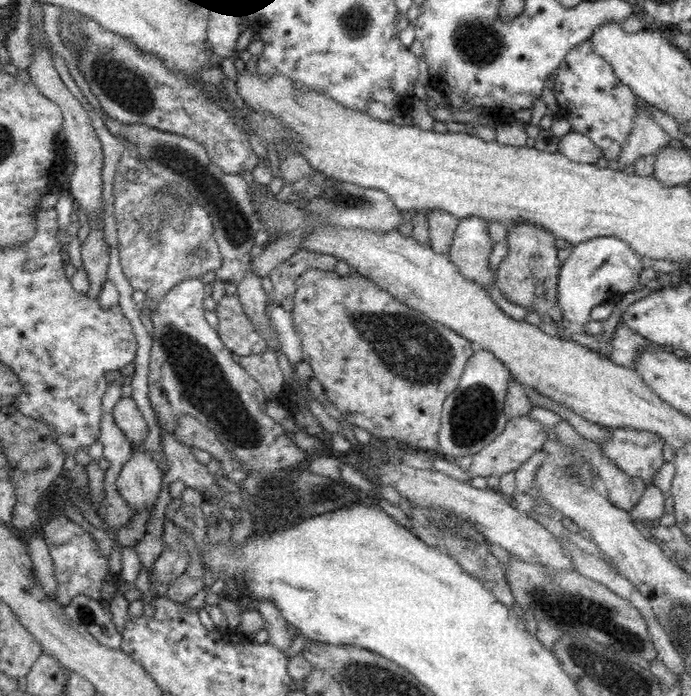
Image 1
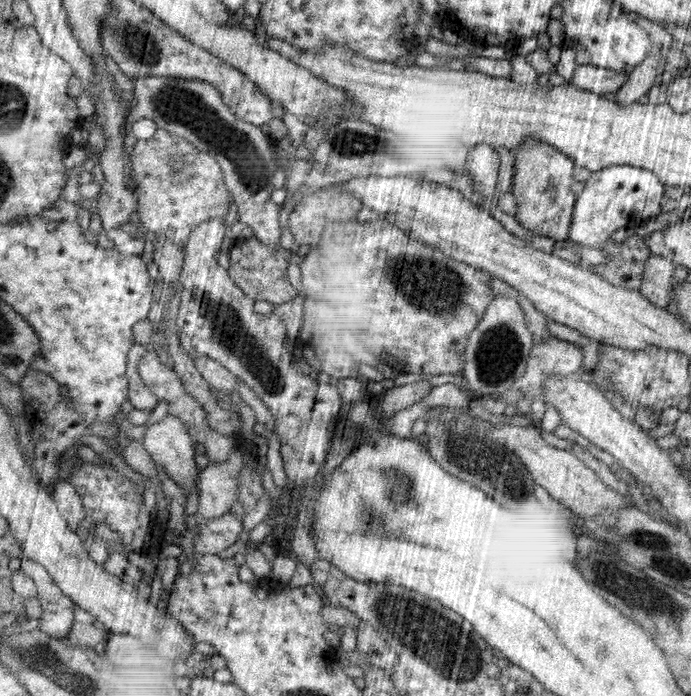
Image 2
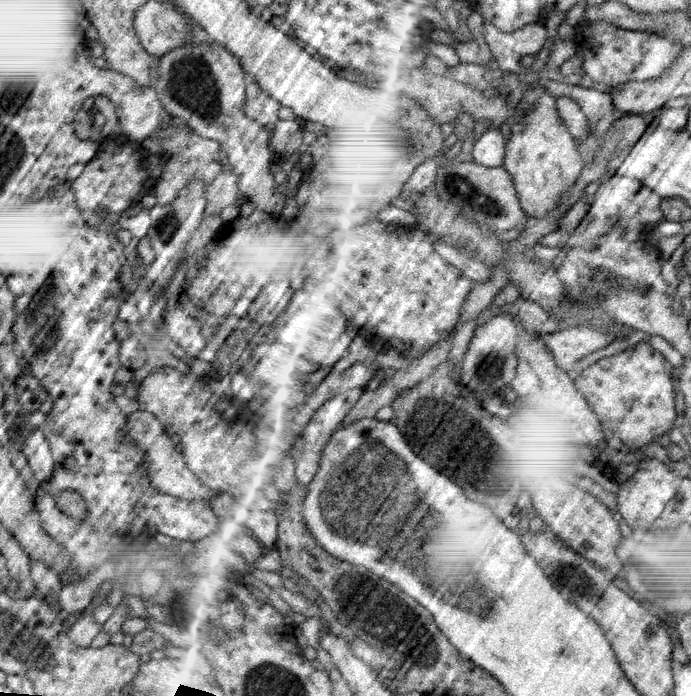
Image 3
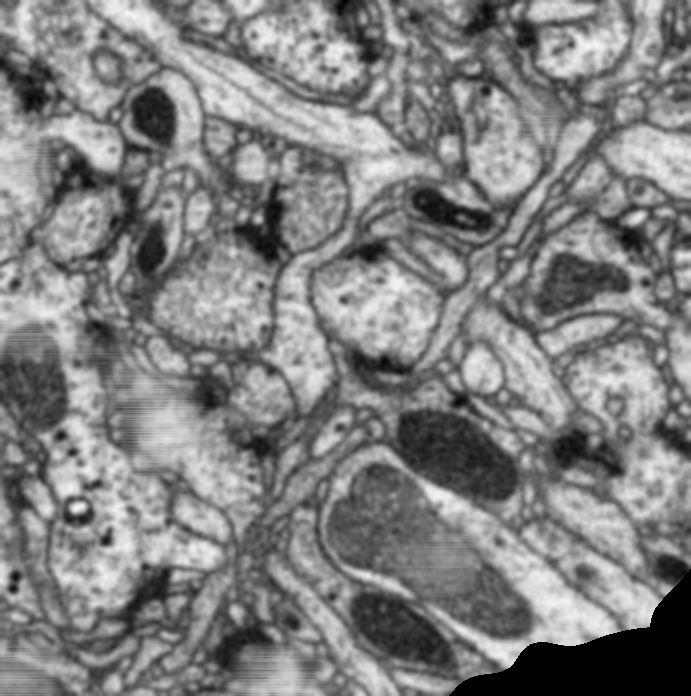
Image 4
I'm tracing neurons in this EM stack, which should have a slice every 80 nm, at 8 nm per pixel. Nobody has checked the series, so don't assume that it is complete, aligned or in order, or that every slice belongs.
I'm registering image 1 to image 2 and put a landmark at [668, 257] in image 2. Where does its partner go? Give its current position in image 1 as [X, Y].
[647, 332]

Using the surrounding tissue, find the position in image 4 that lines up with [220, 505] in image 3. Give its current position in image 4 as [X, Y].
[229, 532]

